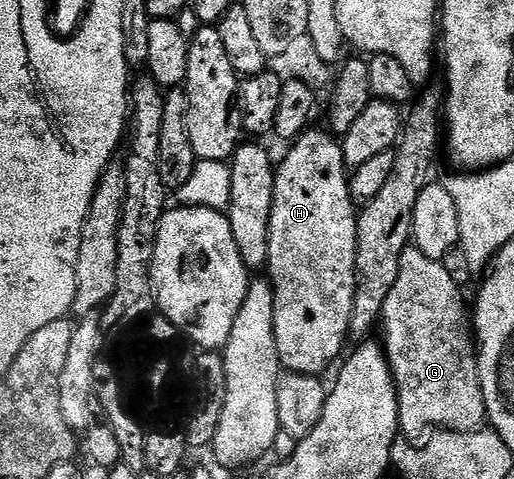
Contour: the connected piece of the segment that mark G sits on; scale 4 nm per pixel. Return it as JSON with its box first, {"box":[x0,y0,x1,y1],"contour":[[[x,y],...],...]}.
{"box":[380,245,486,434],"contour":[[[415,245],[406,246],[401,254],[399,276],[381,309],[380,325],[385,325],[383,349],[389,359],[393,383],[397,385],[400,433],[421,434],[424,430],[479,430],[486,425],[485,401],[477,375],[477,346],[471,329],[471,314],[465,311],[462,287],[451,280],[441,264],[434,264]]]}

